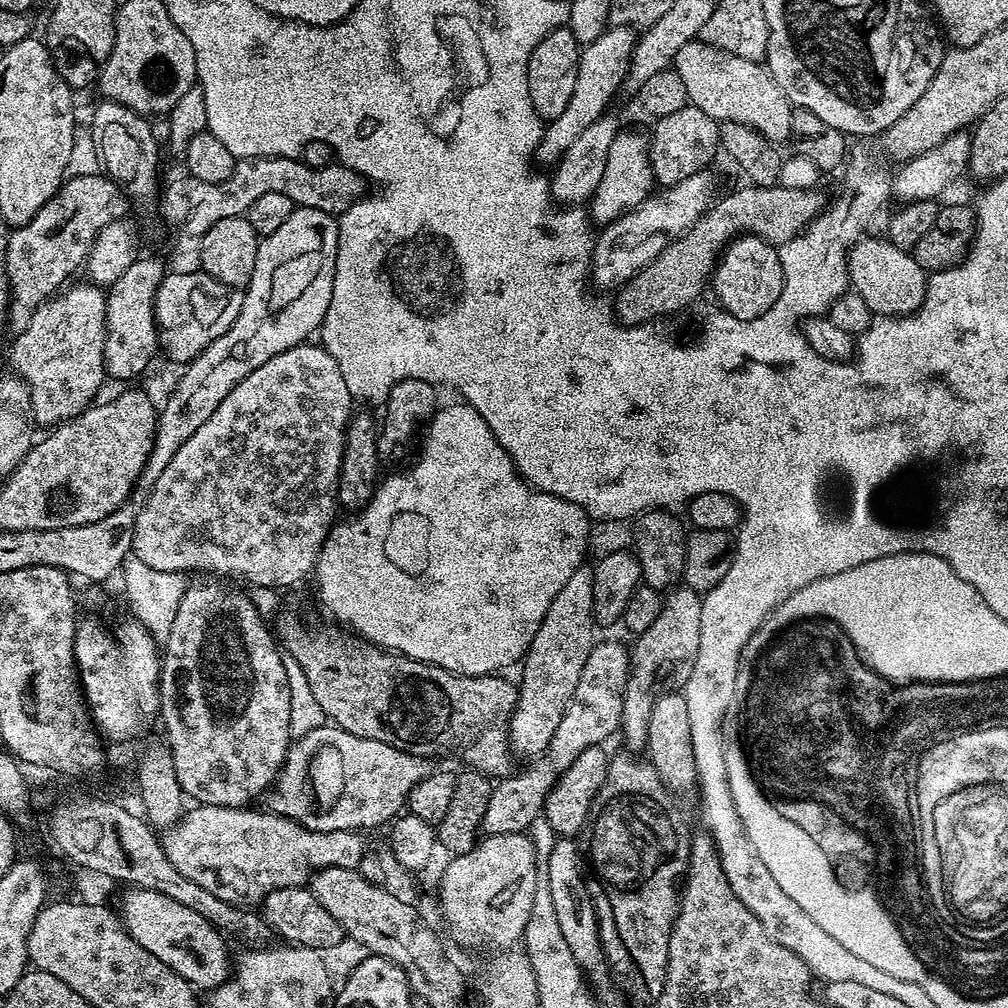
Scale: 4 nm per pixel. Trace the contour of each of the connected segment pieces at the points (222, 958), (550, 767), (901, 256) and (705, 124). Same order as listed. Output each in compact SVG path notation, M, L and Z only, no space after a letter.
M133 887L125 892L128 893L124 896L122 923L134 942L138 942L138 946L146 946L146 950L150 950L150 954L154 954L158 962L174 970L197 989L211 990L227 982L230 975L230 956L228 960L225 937L213 924L206 922L202 914L149 888Z
M612 640L593 647L590 658L586 658L586 666L582 668L582 678L578 678L578 686L562 714L562 722L558 722L558 730L554 730L554 738L550 738L548 749L535 757L525 772L517 771L503 777L493 787L482 822L482 830L487 835L527 831L533 821L541 817L545 799L565 770L572 766L574 758L587 748L603 745L607 736L617 735L629 675L630 652L627 647L623 648Z
M865 235L849 248L848 279L854 291L866 298L866 306L880 316L906 316L917 312L928 289L928 276L915 255L907 248L894 246L883 235Z
M694 107L674 110L674 114L666 114L655 121L650 135L648 157L652 163L652 174L655 183L660 186L677 184L682 178L690 178L690 174L698 174L709 167L708 163L721 151L720 124L710 114L702 114L702 110Z

